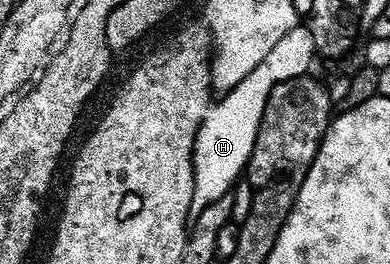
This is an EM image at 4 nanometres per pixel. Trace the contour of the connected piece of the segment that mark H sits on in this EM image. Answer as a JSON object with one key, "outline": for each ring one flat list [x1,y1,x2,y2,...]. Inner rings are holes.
{"outline":[[297,27,278,43,270,55,242,83,234,87,234,91,223,94,208,110,206,119,196,136,196,154,194,163,194,199,188,216,189,230,193,229,206,207,210,203,218,203,218,199,229,196,233,191,232,184,245,176,248,160,252,158,254,143,258,139,258,131,262,123,262,115,266,111,266,103,274,91,287,81,309,76,312,60,318,54,314,47,314,39,306,27]]}

